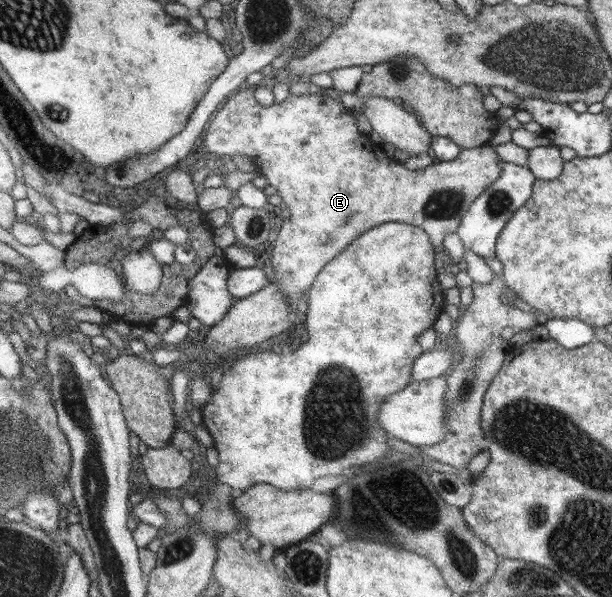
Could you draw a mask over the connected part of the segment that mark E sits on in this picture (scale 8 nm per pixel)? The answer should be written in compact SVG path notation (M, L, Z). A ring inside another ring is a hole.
M252 89L240 90L232 93L222 108L213 114L203 139L202 145L210 156L220 159L245 155L252 159L255 170L266 178L268 185L275 187L275 193L285 203L289 217L272 242L269 263L273 283L278 285L279 292L286 296L291 306L297 303L300 295L310 290L327 261L339 255L361 234L382 223L397 222L420 227L430 235L436 251L445 254L443 238L456 231L471 202L501 174L501 160L491 146L461 149L453 161L436 161L413 171L393 161L393 157L377 157L375 145L357 131L355 119L347 110L322 94L288 94L280 103L265 107L254 98Z

